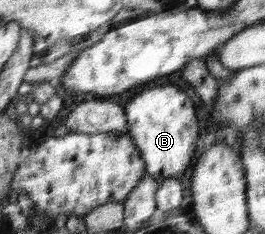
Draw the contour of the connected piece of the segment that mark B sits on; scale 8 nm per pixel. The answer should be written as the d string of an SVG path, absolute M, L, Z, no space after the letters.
M173 86L149 88L137 94L125 108L128 131L144 160L147 176L159 180L180 178L193 165L197 158L197 140L199 140L199 120L195 104L187 98L185 92Z

